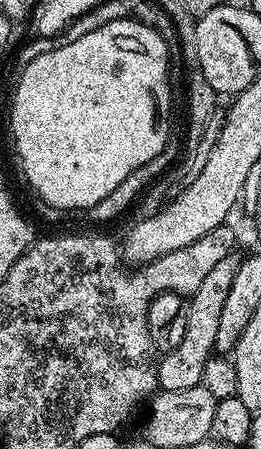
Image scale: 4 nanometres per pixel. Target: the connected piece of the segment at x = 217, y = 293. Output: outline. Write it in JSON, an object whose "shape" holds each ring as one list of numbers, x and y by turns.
{"shape":[[236,254,222,258,188,300,186,335,182,338,182,346,163,353,156,366,156,382,163,391,190,390,203,381,204,367,209,356,213,355,218,338,218,314,222,314,222,302,226,302,226,294,230,294,230,282,234,282,240,262,241,257]]}

